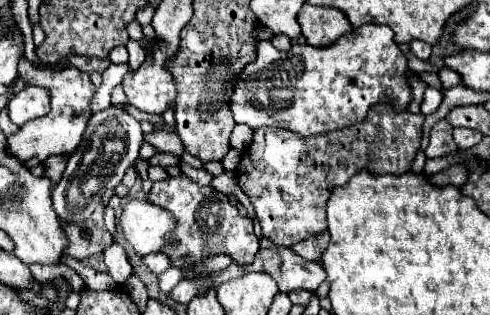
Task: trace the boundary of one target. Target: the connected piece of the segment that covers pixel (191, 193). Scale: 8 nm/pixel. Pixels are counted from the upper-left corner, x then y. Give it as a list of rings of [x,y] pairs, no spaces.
[[[185,173],[177,177],[167,177],[163,181],[155,181],[149,193],[149,201],[159,207],[165,207],[179,221],[173,235],[179,239],[179,245],[175,245],[175,249],[163,251],[173,259],[175,267],[189,267],[195,261],[217,253],[231,255],[235,263],[247,265],[253,261],[255,253],[259,251],[259,243],[257,243],[259,239],[253,233],[253,221],[249,217],[243,217],[227,195],[213,189],[211,185],[201,187]]]

